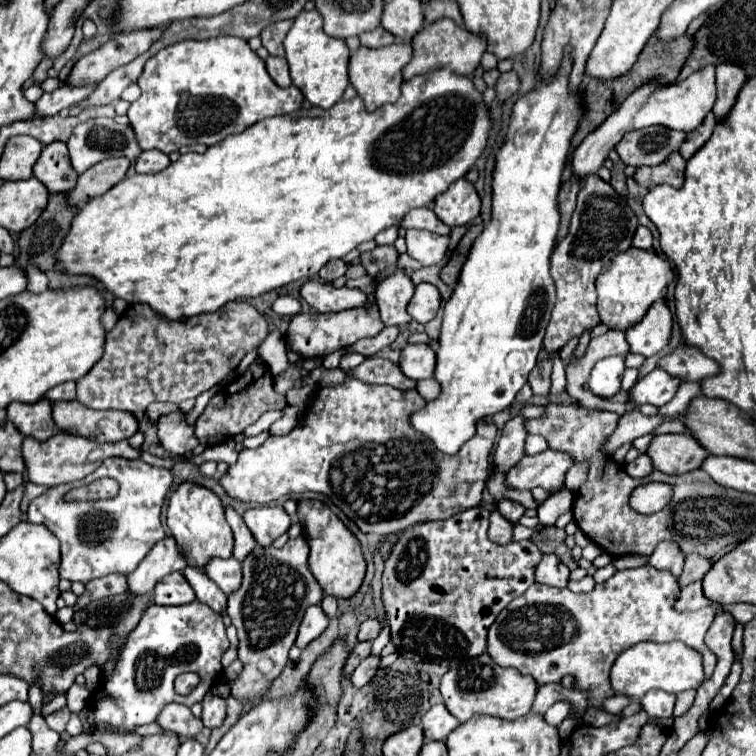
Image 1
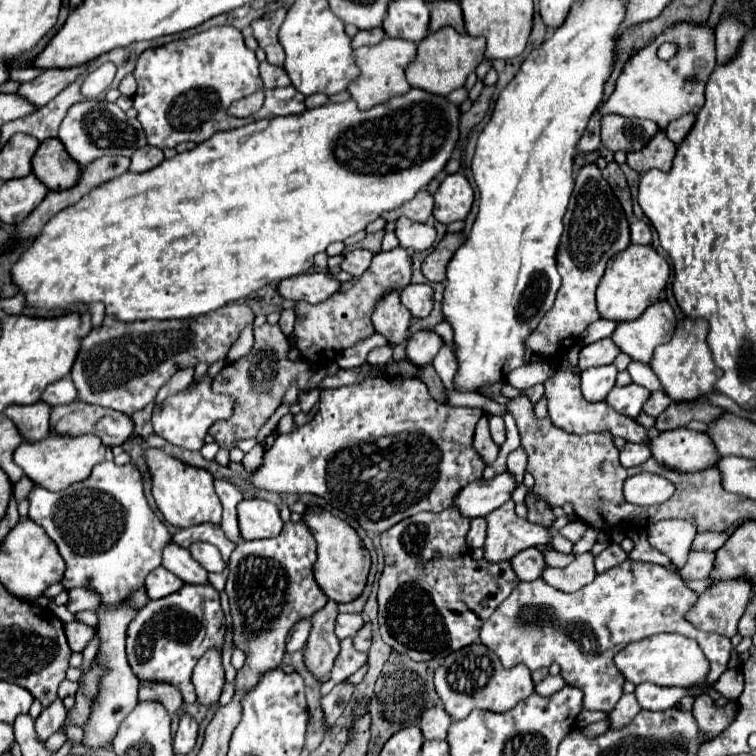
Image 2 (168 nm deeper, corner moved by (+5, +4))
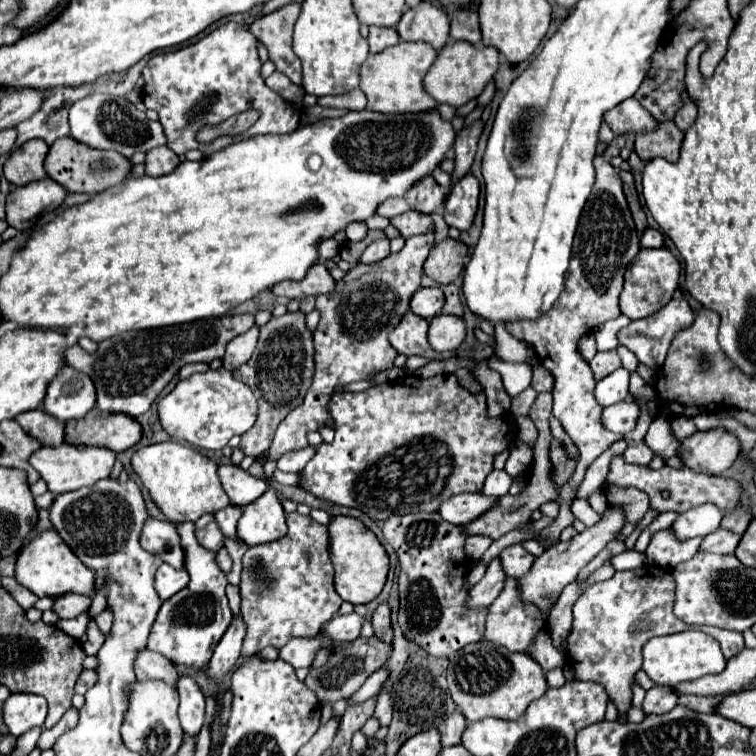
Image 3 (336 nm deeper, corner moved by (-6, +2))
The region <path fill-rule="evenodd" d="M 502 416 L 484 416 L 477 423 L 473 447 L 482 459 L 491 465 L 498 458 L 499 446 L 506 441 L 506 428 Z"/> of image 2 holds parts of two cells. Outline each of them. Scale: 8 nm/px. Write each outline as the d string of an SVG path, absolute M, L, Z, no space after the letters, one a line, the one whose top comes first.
M491 416L489 418L489 427L492 440L496 445L501 446L506 441L506 428L502 416Z
M488 416L481 417L477 423L473 447L481 454L487 465L491 465L498 458L499 446L492 440Z

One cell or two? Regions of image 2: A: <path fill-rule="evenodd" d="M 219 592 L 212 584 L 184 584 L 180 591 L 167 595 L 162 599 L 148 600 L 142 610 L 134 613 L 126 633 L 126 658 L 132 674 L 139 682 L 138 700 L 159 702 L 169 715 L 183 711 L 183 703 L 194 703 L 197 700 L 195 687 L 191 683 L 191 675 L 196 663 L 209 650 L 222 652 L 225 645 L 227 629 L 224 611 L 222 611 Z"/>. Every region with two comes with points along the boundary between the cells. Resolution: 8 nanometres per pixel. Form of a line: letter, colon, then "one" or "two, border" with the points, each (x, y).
A: two, border (139, 684), (145, 681), (166, 681), (179, 691), (183, 702)

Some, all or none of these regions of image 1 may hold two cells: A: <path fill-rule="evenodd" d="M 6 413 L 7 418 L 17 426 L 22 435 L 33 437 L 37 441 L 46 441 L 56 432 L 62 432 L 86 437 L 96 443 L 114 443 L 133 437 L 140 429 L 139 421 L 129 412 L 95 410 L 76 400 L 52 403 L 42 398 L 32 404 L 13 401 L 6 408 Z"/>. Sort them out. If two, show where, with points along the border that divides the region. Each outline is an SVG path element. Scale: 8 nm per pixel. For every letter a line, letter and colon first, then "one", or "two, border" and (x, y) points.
A: two, border (53, 403), (51, 405), (51, 415), (58, 431)

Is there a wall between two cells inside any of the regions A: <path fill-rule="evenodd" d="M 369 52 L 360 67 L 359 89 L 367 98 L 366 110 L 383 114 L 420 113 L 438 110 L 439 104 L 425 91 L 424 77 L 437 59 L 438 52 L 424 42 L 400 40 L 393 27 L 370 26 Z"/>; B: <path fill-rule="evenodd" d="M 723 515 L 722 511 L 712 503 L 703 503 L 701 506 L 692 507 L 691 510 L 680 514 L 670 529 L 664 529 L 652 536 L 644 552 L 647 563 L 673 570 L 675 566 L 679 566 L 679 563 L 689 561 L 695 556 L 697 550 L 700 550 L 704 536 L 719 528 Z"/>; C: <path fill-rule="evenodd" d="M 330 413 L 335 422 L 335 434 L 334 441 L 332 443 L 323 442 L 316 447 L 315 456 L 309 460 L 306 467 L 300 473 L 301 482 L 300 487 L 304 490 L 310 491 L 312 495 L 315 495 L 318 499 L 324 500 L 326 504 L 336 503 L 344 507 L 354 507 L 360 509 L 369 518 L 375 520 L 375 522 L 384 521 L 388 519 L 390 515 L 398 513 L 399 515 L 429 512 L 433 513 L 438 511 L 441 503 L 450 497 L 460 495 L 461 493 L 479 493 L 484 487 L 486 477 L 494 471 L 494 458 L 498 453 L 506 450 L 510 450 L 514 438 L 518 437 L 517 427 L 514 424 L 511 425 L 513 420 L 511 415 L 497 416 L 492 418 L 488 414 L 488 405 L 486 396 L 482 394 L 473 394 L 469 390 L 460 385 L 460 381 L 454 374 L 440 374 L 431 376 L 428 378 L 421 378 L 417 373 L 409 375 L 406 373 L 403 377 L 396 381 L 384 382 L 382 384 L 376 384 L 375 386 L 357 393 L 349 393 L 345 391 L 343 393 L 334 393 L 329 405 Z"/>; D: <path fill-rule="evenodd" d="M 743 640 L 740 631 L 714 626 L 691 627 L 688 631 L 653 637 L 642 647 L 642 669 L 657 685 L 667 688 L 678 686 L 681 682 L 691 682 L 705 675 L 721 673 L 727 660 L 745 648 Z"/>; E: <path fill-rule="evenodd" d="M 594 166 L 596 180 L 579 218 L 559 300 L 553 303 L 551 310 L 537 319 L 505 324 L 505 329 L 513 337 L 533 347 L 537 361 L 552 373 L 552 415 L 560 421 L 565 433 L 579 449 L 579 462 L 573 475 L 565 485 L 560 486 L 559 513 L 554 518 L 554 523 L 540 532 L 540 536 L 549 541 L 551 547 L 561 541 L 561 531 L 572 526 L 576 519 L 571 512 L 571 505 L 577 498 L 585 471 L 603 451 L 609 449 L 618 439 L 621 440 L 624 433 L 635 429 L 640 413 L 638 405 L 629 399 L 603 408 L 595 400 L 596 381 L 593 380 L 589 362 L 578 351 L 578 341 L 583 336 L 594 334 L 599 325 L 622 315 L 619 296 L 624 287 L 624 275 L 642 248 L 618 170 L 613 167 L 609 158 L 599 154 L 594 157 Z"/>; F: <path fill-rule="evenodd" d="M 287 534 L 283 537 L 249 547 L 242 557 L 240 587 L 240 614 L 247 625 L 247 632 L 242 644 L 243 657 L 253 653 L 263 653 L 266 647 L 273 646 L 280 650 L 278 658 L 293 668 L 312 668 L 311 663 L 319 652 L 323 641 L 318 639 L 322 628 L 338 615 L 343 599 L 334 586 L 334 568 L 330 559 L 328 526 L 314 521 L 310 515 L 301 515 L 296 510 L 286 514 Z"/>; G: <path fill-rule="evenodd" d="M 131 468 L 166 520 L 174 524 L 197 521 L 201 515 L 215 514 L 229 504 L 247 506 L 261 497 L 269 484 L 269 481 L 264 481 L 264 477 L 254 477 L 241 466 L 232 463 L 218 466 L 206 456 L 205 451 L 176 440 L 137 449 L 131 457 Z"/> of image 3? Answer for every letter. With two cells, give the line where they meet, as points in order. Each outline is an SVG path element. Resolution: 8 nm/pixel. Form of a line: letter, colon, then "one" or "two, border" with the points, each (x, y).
A: two, border (400, 40), (391, 46), (370, 54)
B: two, border (670, 528), (680, 539), (703, 536)
C: one
D: two, border (698, 628), (716, 640), (726, 660)
E: two, border (603, 408), (601, 423), (609, 430), (622, 435)
F: two, border (317, 637), (292, 638), (280, 650)
G: two, border (218, 466), (217, 475), (220, 485), (230, 503)

